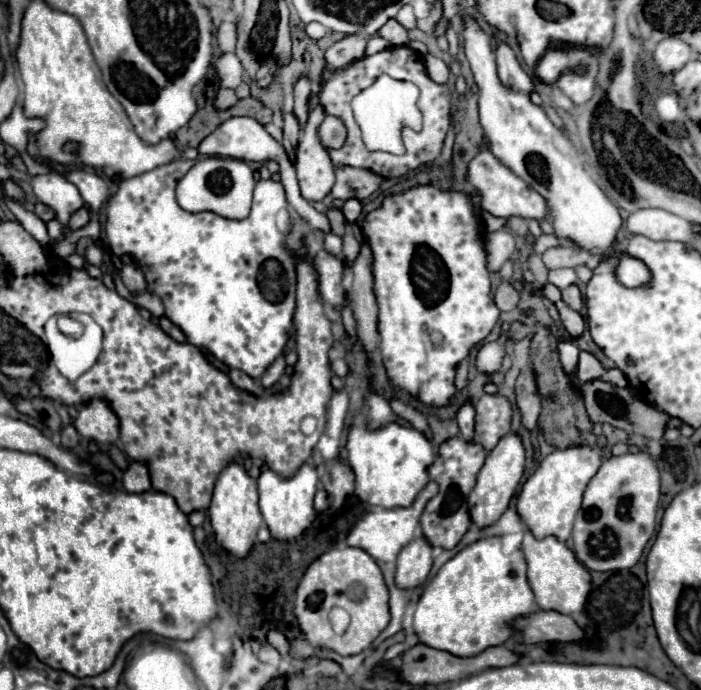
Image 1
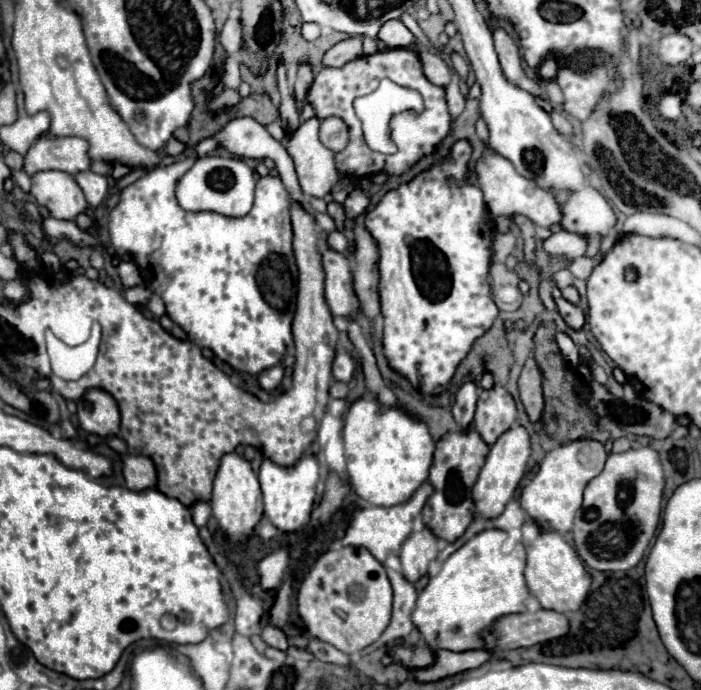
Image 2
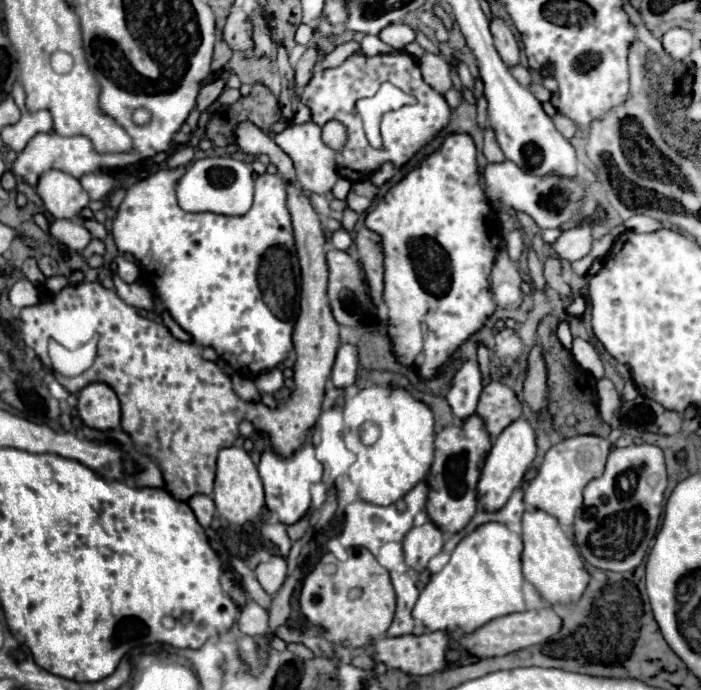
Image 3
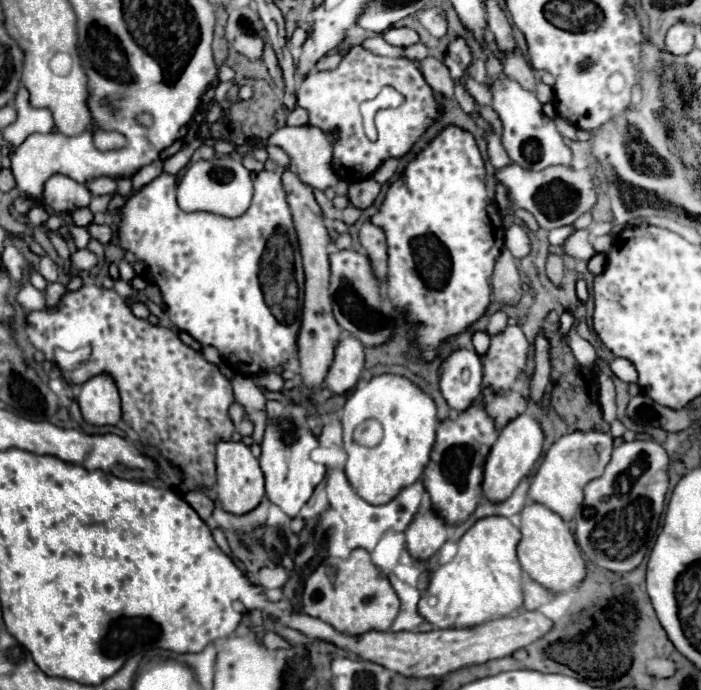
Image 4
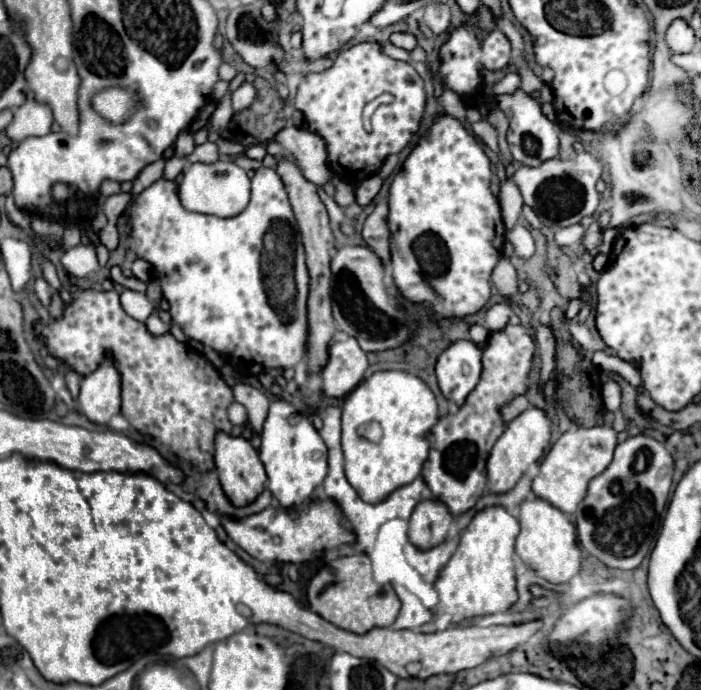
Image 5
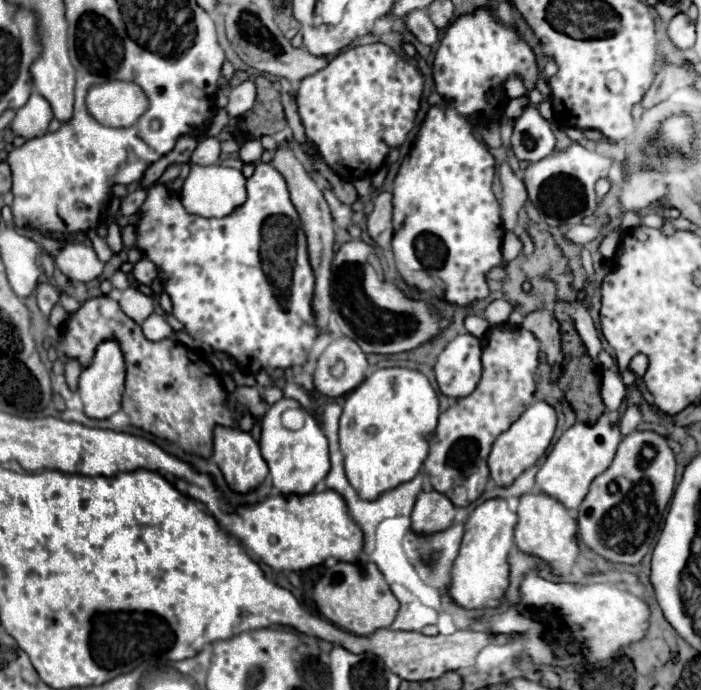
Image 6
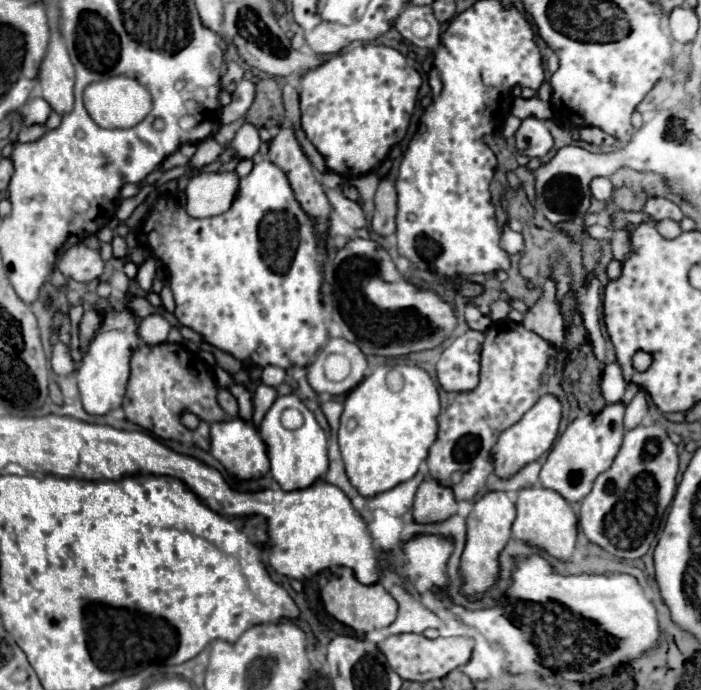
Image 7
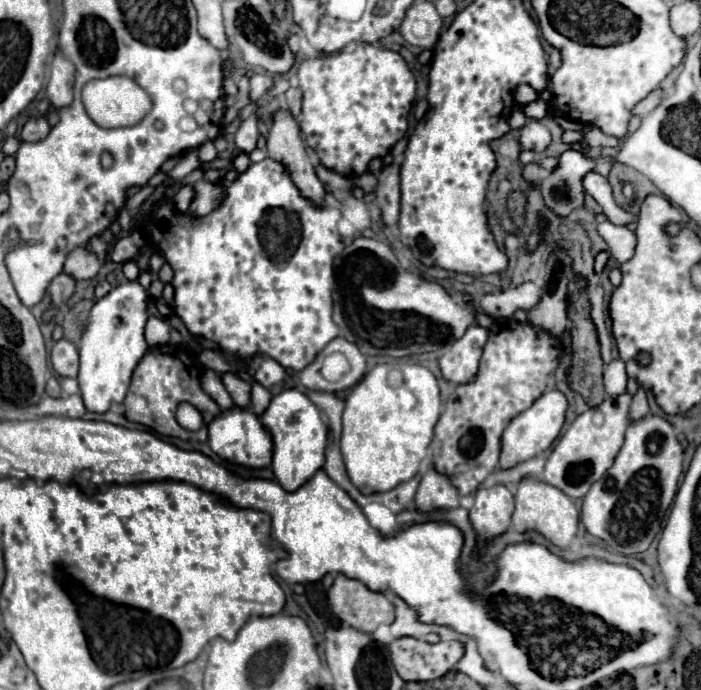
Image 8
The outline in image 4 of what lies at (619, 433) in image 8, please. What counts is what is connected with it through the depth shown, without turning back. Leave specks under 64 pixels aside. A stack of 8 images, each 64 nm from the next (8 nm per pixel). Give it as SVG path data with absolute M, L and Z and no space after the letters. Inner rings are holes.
M574 430L574 432L564 434L546 452L542 466L538 468L538 472L530 484L528 498L548 506L552 512L560 514L564 520L572 520L576 508L584 500L584 486L604 472L604 468L610 460L612 448L614 448L614 440L612 440L610 432Z

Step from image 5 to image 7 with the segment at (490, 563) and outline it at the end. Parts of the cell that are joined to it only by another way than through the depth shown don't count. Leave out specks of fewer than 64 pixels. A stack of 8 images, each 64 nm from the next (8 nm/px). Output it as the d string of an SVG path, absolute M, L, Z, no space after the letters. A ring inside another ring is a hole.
M486 492L474 502L474 510L466 518L468 540L466 540L466 548L464 548L462 564L460 564L460 570L464 576L462 594L468 596L470 600L480 598L482 592L496 582L498 554L510 540L510 534L512 534L510 528L512 528L514 516L516 516L516 508L506 492Z

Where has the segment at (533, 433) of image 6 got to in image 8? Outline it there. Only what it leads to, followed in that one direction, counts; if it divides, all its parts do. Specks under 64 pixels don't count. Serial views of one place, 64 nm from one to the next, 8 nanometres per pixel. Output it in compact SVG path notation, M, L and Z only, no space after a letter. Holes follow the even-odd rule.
M550 390L544 392L528 410L520 412L504 430L502 436L502 452L500 452L500 466L510 468L522 460L528 460L532 456L542 454L552 446L552 442L558 438L564 420L566 420L566 410L568 410L568 400L560 390Z

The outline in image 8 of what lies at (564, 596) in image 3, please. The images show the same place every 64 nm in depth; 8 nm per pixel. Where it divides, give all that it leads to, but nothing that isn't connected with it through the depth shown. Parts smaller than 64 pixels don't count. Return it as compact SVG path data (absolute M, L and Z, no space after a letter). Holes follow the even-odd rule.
M524 476L518 484L514 500L516 500L516 508L514 508L514 514L512 514L512 526L518 532L538 530L542 536L546 536L558 548L568 548L570 546L570 540L574 538L576 528L578 528L580 512L578 512L574 500L568 494L560 492L560 488L554 488L540 478Z

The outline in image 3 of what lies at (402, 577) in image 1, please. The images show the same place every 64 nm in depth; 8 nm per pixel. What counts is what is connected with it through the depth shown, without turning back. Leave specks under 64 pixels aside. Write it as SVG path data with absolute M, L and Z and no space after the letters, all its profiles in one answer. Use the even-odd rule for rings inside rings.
M424 522L422 526L414 526L402 540L404 544L404 560L406 564L422 572L432 556L436 556L444 546L444 534L434 522Z

